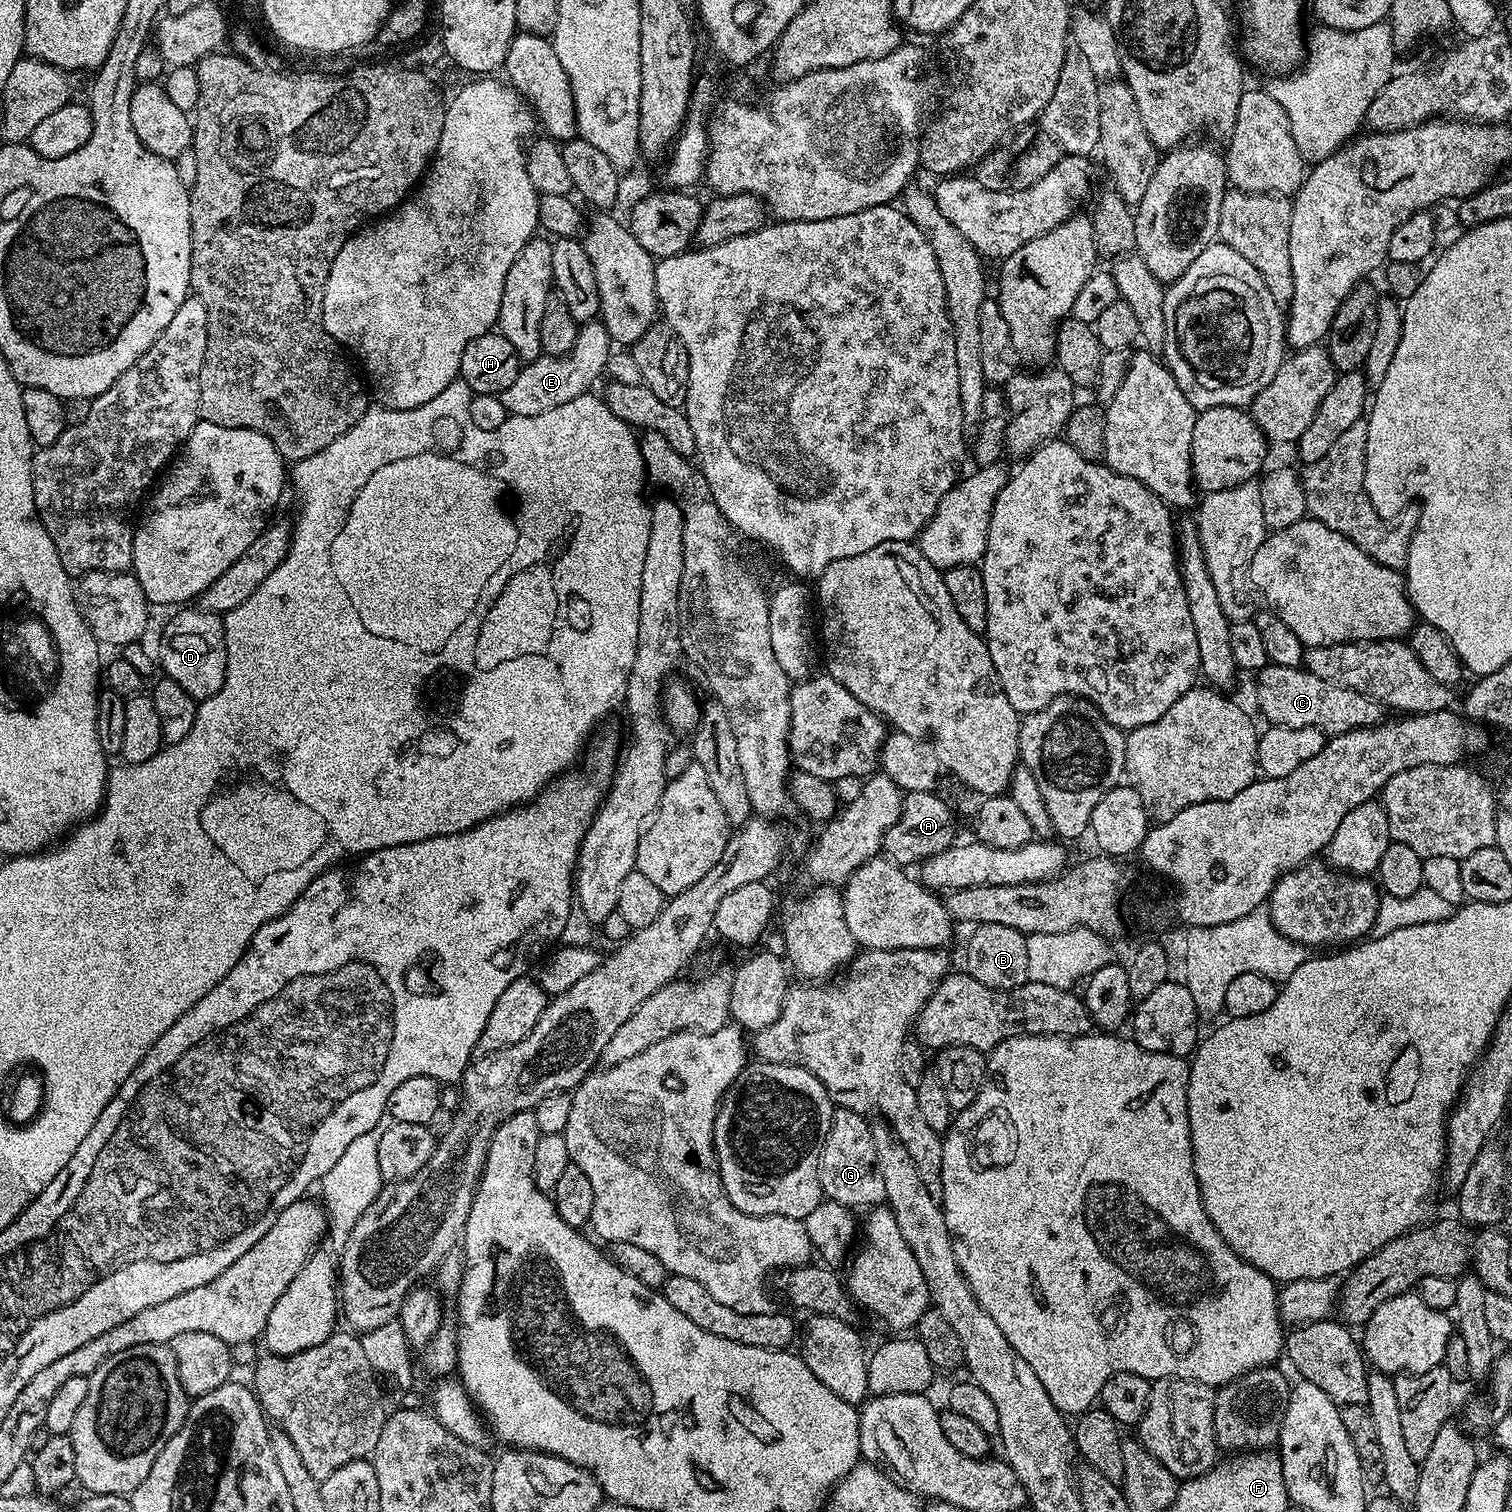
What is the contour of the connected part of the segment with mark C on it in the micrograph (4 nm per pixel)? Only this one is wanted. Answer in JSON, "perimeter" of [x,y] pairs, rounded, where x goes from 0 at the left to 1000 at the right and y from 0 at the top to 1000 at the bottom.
{"perimeter":[[[838,438],[833,444],[830,445],[831,466],[835,473],[839,476],[839,479],[847,479],[851,481],[860,481],[866,480],[876,485],[876,487],[887,487],[896,481],[907,481],[916,476],[917,469],[910,463],[907,463],[903,459],[898,459],[898,456],[893,456],[890,454],[882,454],[882,451],[876,451],[869,446],[862,444],[862,441],[851,442],[845,439]]]}

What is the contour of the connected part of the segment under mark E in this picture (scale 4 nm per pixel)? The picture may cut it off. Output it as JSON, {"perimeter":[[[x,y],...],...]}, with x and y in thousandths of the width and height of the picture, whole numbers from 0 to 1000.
{"perimeter":[[[396,211],[390,212],[389,214],[383,215],[381,220],[381,226],[378,231],[374,235],[360,235],[357,235],[354,238],[350,238],[346,241],[343,247],[343,250],[340,250],[340,253],[337,253],[337,255],[335,255],[335,258],[330,259],[330,263],[336,272],[337,275],[353,275],[353,274],[361,274],[361,271],[366,271],[366,269],[374,269],[374,266],[377,266],[380,263],[387,261],[390,259],[389,257],[394,253],[396,249],[400,248],[399,243],[403,235],[403,223],[402,219],[399,218],[399,214]]]}

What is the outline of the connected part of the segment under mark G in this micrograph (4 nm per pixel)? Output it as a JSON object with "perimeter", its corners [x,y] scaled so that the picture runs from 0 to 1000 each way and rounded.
{"perimeter":[[[556,731],[551,735],[550,744],[542,759],[542,788],[551,796],[558,796],[564,800],[574,800],[585,796],[586,782],[583,782],[583,771],[581,771],[577,743],[568,737],[563,731]]]}

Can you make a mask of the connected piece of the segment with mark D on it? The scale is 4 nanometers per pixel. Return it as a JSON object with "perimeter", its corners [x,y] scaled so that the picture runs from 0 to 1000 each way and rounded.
{"perimeter":[[[122,401],[111,410],[106,421],[106,442],[110,449],[118,451],[130,464],[136,463],[149,451],[149,419],[148,409],[145,405],[138,405],[132,401]]]}

